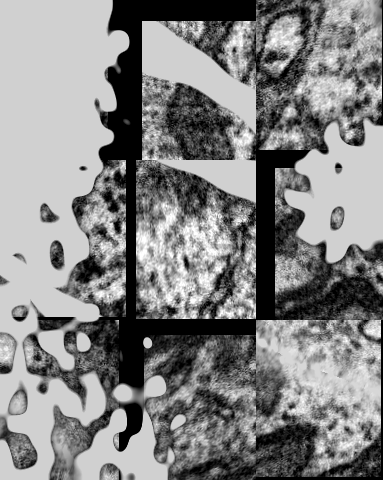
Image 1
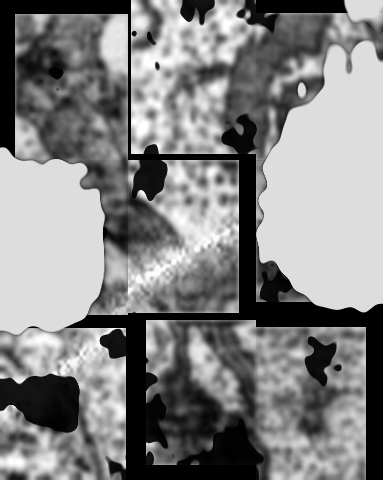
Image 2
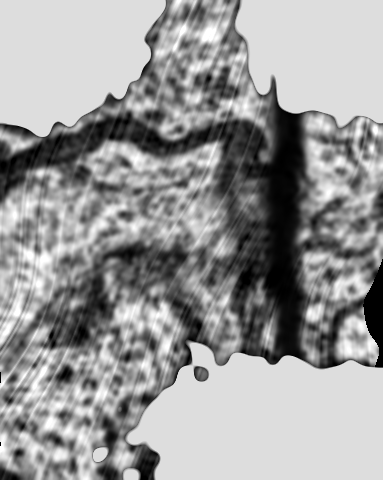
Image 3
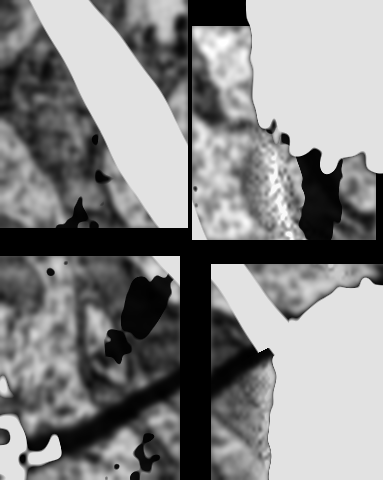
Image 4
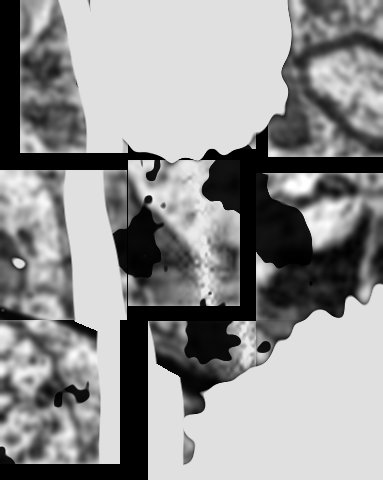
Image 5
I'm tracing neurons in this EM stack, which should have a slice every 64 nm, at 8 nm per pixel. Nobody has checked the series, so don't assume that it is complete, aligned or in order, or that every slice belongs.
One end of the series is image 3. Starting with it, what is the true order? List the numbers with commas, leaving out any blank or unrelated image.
3, 1, 2, 5, 4

